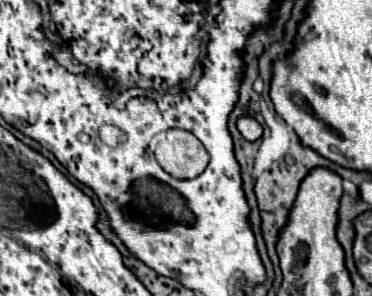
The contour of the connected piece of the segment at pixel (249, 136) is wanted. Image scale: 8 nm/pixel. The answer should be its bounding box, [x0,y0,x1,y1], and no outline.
[238,116,262,142]

